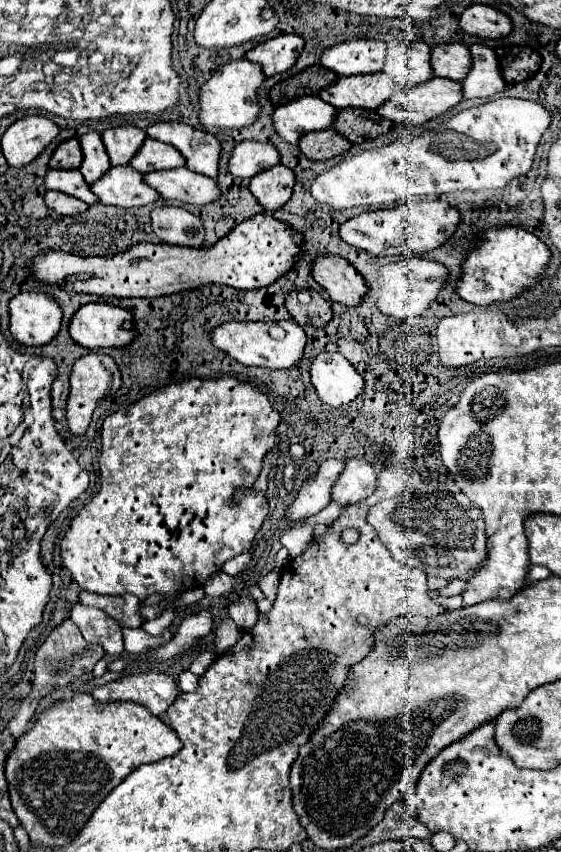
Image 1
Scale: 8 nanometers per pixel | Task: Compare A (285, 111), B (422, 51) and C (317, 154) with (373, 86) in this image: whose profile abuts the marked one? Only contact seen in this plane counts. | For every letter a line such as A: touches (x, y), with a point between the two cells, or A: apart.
A: touches (327, 102)
B: touches (392, 78)
C: apart

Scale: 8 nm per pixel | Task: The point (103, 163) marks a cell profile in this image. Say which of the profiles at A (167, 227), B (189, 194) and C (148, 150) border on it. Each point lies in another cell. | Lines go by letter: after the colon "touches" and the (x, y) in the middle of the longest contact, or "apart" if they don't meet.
A: apart
B: apart
C: apart

